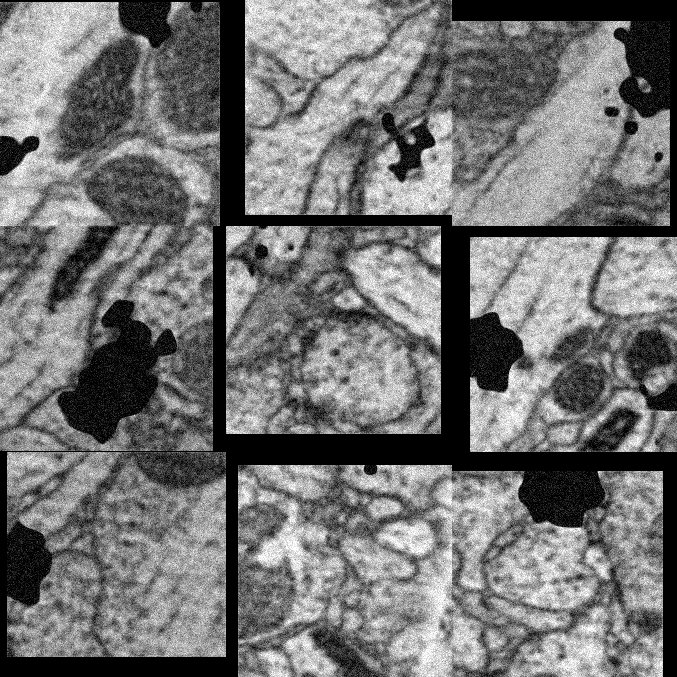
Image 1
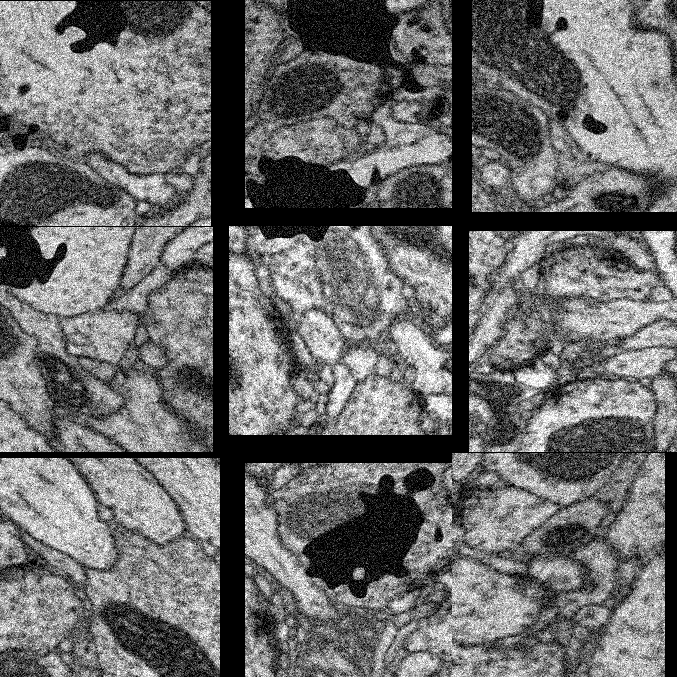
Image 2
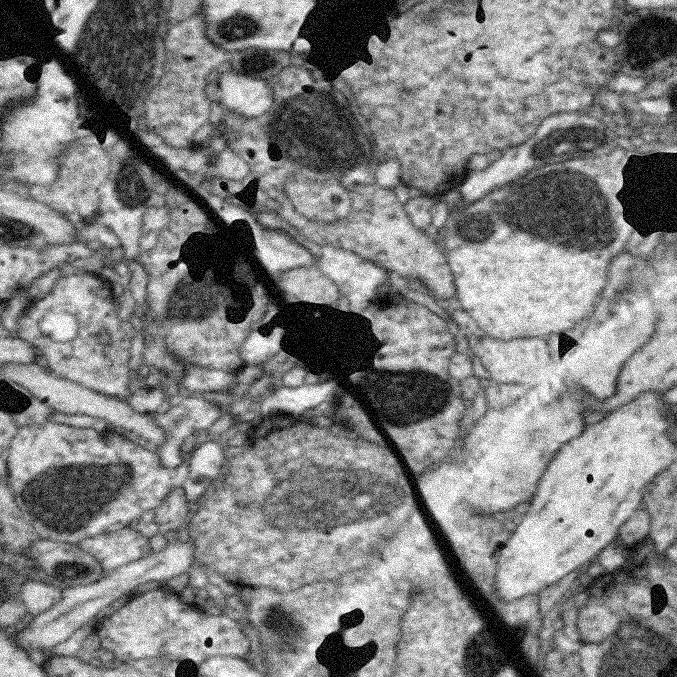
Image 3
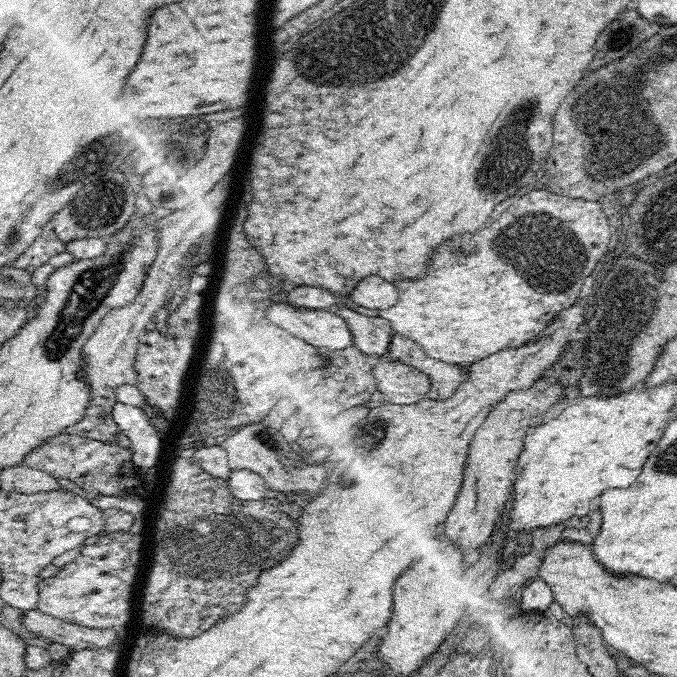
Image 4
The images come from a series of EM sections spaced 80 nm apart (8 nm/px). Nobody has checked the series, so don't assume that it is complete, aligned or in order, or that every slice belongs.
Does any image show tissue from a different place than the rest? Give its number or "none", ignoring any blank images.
none

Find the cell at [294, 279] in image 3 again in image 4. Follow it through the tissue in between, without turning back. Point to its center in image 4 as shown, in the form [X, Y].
[295, 355]

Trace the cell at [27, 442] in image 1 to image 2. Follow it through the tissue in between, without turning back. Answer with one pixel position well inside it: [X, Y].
[640, 364]

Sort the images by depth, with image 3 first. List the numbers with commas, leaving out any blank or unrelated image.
3, 2, 4, 1

